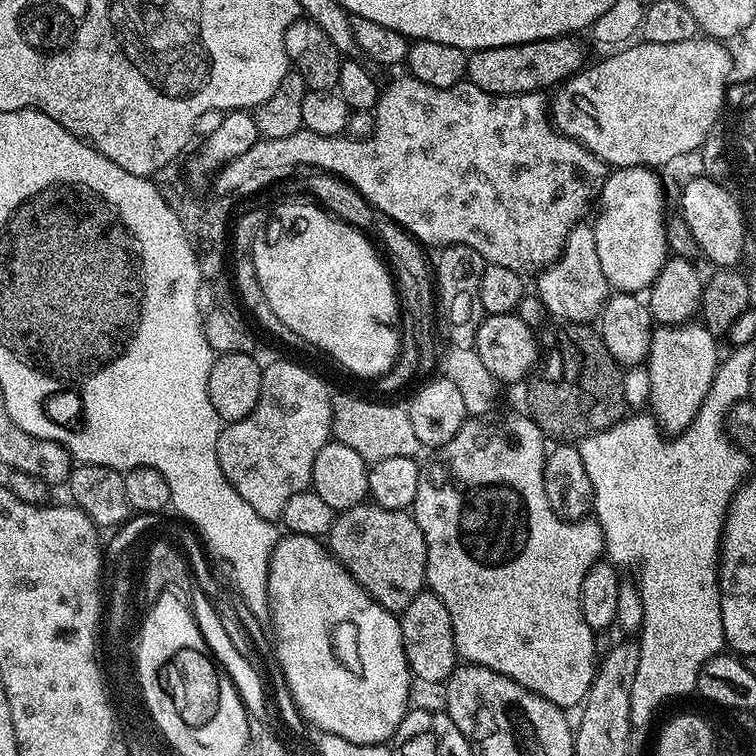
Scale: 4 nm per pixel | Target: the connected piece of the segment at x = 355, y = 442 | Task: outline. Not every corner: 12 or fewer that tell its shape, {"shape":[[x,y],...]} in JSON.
{"shape":[[332,397],[335,443],[362,458],[419,457],[407,407]]}

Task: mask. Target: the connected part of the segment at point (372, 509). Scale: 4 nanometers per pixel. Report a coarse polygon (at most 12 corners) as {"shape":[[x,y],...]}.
{"shape":[[365,502],[326,547],[387,612],[426,588],[411,511]]}

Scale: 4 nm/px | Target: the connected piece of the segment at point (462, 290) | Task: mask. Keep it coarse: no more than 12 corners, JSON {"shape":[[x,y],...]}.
{"shape":[[465,244],[439,249],[434,295],[440,332],[476,347],[486,315],[486,261]]}

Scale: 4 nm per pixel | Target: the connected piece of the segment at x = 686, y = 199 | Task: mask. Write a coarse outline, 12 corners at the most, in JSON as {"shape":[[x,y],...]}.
{"shape":[[699,174],[680,208],[703,259],[739,265],[746,216],[727,187]]}

